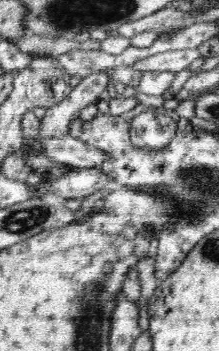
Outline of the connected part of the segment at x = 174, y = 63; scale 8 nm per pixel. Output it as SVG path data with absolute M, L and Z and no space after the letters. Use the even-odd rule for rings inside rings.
M186 48L184 50L162 51L162 54L154 54L150 58L137 60L133 67L140 71L180 72L188 68L189 64L200 57L198 49Z

